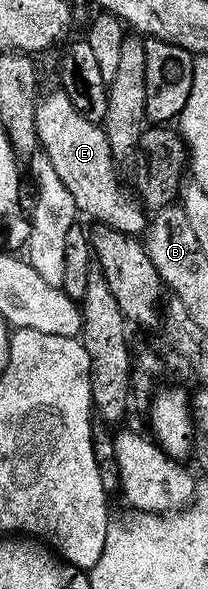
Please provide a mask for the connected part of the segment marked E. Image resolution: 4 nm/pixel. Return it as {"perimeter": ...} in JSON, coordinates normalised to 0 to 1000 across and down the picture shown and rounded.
{"perimeter":[[[293,149],[202,161],[178,183],[178,231],[202,260],[236,265],[293,312],[332,323],[385,365],[462,370],[462,379],[538,384],[563,394],[668,401],[716,382],[716,363],[625,321],[572,311],[563,278],[534,263],[514,222],[490,212],[409,204]]]}

